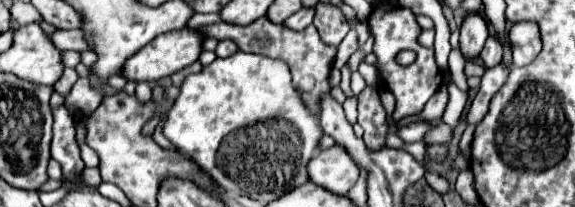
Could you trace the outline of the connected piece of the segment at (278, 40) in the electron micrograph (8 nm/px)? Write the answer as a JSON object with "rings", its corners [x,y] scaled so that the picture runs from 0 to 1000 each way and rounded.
{"rings":[[[463,77],[442,97],[431,126],[414,126],[414,116],[372,116],[372,126],[358,126],[351,135],[351,164],[358,184],[400,184],[414,213],[414,232],[421,251],[438,251],[438,261],[452,261],[452,271],[466,271],[466,280],[480,280],[501,309],[504,348],[508,348],[508,396],[515,415],[515,435],[525,454],[525,483],[532,483],[532,512],[539,531],[553,531],[553,493],[557,464],[563,444],[574,435],[570,415],[570,367],[574,367],[574,329],[577,329],[577,290],[584,271],[584,222],[570,222],[557,193],[557,164],[550,145],[546,116],[532,126],[525,155],[511,155],[490,116],[477,116],[470,106]]]}

